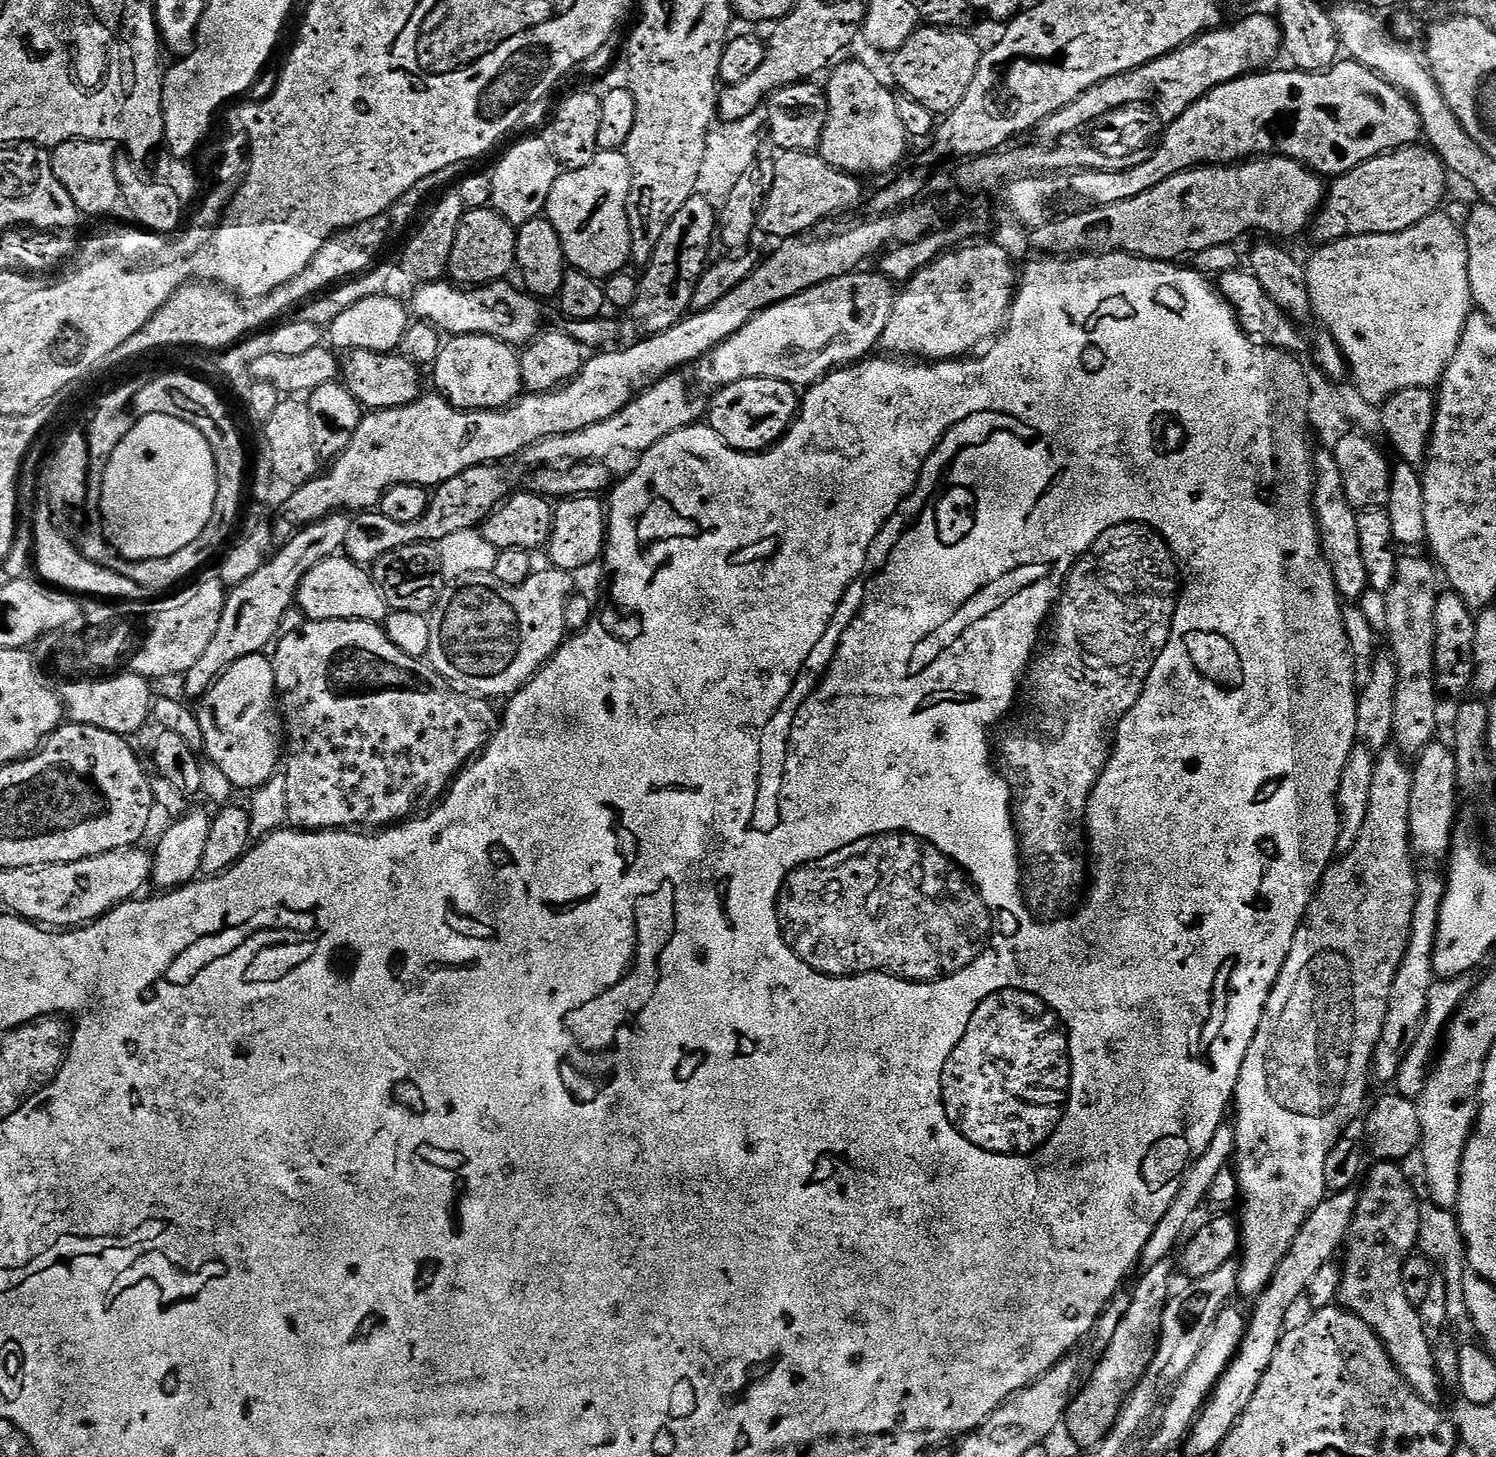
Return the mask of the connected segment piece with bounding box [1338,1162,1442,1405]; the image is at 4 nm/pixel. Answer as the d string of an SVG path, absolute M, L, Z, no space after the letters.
M1380 1162L1367 1173L1363 1181L1363 1192L1359 1195L1357 1214L1353 1217L1350 1235L1346 1240L1348 1261L1342 1264L1342 1281L1340 1284L1339 1303L1347 1311L1353 1312L1366 1326L1370 1326L1388 1350L1396 1369L1404 1375L1404 1380L1428 1404L1439 1405L1442 1385L1439 1372L1435 1368L1434 1354L1430 1342L1427 1341L1424 1321L1420 1317L1417 1305L1408 1297L1404 1289L1404 1267L1416 1252L1420 1242L1420 1209L1421 1201L1416 1201L1416 1192L1403 1172L1401 1165L1396 1162Z

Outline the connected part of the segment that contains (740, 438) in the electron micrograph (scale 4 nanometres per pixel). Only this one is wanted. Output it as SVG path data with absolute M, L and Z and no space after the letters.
M749 378L723 387L712 404L710 426L736 452L759 454L779 444L798 415L798 392L787 380Z

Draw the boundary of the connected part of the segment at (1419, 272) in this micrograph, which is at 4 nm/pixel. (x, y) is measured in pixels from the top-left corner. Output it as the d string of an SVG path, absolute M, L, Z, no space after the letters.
M1437 214L1428 216L1418 222L1410 230L1402 230L1394 234L1370 234L1369 236L1348 236L1344 240L1334 240L1320 246L1320 249L1306 260L1306 282L1309 283L1309 294L1315 319L1324 323L1323 327L1332 333L1348 363L1350 380L1353 380L1355 391L1362 399L1375 406L1383 405L1385 400L1407 388L1432 388L1439 385L1448 364L1451 363L1460 346L1464 327L1474 308L1470 274L1468 273L1468 243L1464 241L1461 225L1455 224L1448 216Z

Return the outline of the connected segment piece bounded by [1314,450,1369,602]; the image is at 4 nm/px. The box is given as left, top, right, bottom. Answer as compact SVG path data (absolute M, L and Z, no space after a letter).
M1332 450L1317 451L1314 456L1314 507L1316 522L1320 530L1320 541L1324 549L1336 591L1345 601L1356 602L1363 592L1369 591L1366 562L1362 560L1362 542L1358 538L1357 509L1346 498L1342 482L1342 470L1338 470L1336 453Z

